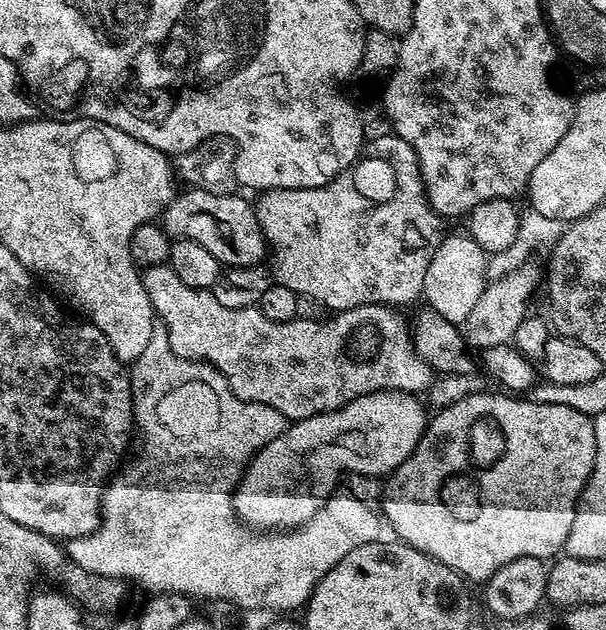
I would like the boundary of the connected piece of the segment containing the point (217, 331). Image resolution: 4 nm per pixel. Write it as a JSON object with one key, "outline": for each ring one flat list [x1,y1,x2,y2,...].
{"outline":[[168,264,158,266,148,266,141,271,142,283,148,292,148,300,152,304,157,321,164,325,164,332,168,336,168,344,172,348,172,352,181,358,193,358,199,362,206,362,210,366,217,368,226,378,226,383,230,386,237,398,245,402,259,402,260,404,268,404,268,408,276,408,276,412,280,412,287,420,297,420,300,418,311,418,317,414,323,414,329,410,339,410,345,402,356,400,365,394,374,394,378,390,407,390,410,394,421,395,423,392,429,391,430,386,434,383,436,374,430,369,430,365,419,356,415,343,412,341,412,330,406,322,401,318,397,309,388,306,357,306,351,310,339,310,331,313,330,318,326,318,323,322,317,322,314,318,305,318,299,316,288,320,287,322,277,322,276,320,268,320,268,316,264,316,261,310,253,305,242,308,226,308,216,300,216,296,210,290,197,290,188,284,184,284,184,280,180,280,180,276,176,276,176,272]]}

